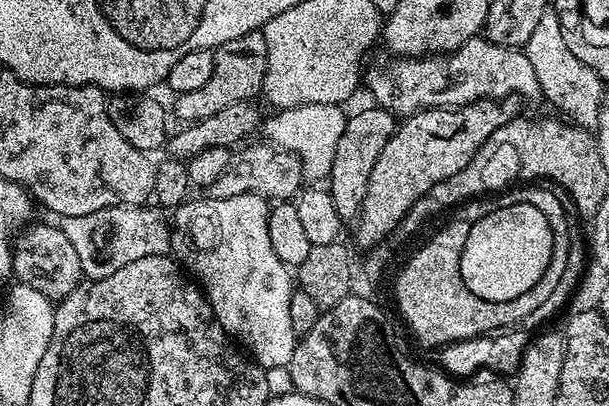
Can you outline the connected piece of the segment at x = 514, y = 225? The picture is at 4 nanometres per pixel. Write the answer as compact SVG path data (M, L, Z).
M530 200L512 202L469 225L466 244L460 250L460 273L474 296L491 302L509 302L538 284L551 255L552 233L546 216Z

